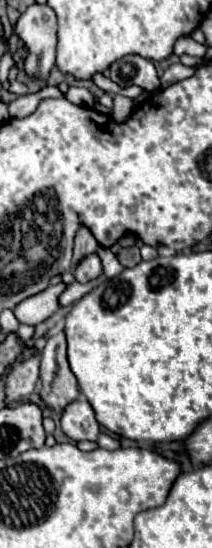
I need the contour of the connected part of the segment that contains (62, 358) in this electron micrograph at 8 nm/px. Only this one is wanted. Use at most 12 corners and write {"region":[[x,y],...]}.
{"region":[[66,335],[42,349],[42,399],[56,413],[80,395],[68,365]]}

